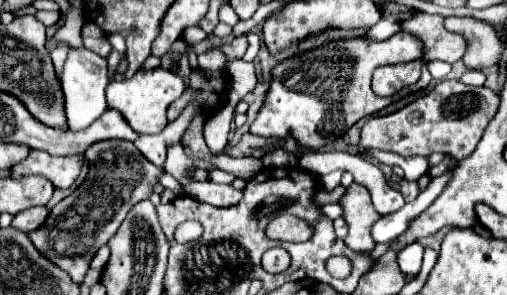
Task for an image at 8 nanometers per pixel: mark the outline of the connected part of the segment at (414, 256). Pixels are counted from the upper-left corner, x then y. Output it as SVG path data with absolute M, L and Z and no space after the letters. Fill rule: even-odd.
M410 243L406 249L398 253L398 265L404 275L412 279L418 277L420 267L422 267L422 253L424 253L424 247L420 243Z

